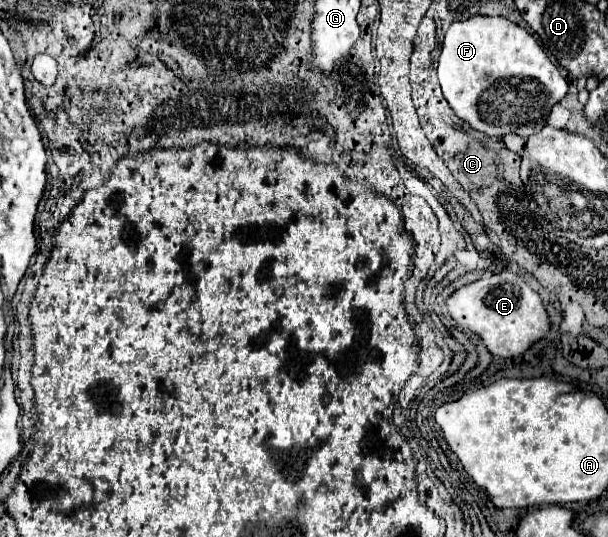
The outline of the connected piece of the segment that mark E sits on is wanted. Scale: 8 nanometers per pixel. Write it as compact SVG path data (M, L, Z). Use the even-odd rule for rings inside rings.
M500 272L494 278L462 286L446 300L446 306L458 324L476 332L486 348L500 358L522 356L550 332L550 318L540 296L514 272Z

